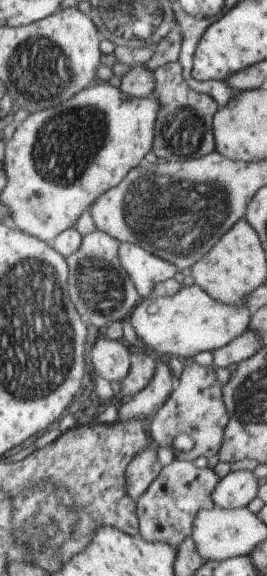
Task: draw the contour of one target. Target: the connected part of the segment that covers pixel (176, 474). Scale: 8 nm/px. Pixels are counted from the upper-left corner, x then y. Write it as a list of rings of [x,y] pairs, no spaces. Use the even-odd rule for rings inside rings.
[[[173,460],[163,466],[155,481],[136,502],[140,536],[149,542],[165,542],[175,547],[181,545],[181,541],[192,535],[199,513],[215,506],[212,493],[219,483],[219,476],[209,466],[198,468],[187,460]]]

